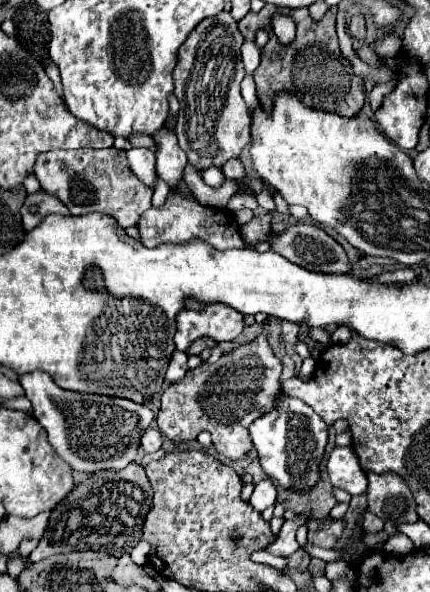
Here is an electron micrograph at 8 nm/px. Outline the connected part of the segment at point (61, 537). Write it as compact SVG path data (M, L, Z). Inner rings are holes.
M130 463L122 471L92 473L68 493L64 503L58 503L50 511L48 527L30 559L38 563L50 555L70 551L104 551L120 557L122 553L128 553L142 537L142 525L150 509L150 501L152 487L144 467L138 463Z

